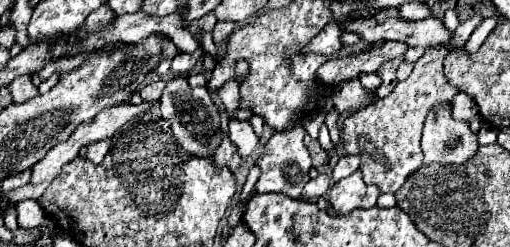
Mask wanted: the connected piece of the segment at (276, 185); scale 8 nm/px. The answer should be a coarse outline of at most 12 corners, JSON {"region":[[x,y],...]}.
{"region":[[301,124],[271,136],[259,194],[301,198],[311,158]]}

